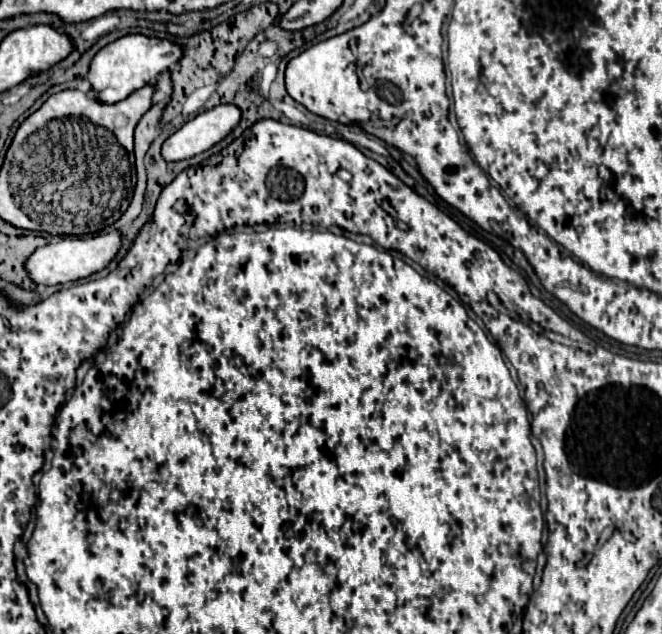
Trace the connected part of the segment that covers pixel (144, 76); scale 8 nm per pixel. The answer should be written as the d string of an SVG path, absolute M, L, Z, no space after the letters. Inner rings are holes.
M125 35L107 47L103 47L91 61L87 79L93 85L93 93L103 103L117 103L125 97L129 97L133 91L149 85L155 81L155 75L171 69L175 63L183 59L183 47L159 37L147 37L147 35Z

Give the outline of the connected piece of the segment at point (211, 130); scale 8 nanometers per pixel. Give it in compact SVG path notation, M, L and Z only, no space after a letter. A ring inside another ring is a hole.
M217 105L211 111L199 113L175 131L161 147L165 161L181 161L195 157L219 141L223 141L241 121L237 105Z

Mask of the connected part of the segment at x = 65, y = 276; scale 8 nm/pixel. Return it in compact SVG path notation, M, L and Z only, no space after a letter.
M101 233L84 238L73 237L71 235L51 237L45 247L39 247L27 261L27 271L29 277L35 283L45 283L45 285L59 285L59 283L71 283L79 281L85 277L91 277L97 271L103 271L119 253L123 243L121 233Z

